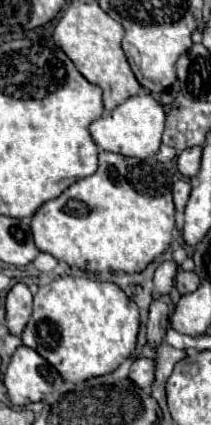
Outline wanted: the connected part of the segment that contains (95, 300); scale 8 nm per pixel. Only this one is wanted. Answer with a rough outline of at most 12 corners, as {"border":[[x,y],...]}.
{"border":[[58,277],[22,343],[64,381],[118,369],[138,305],[116,285]]}

